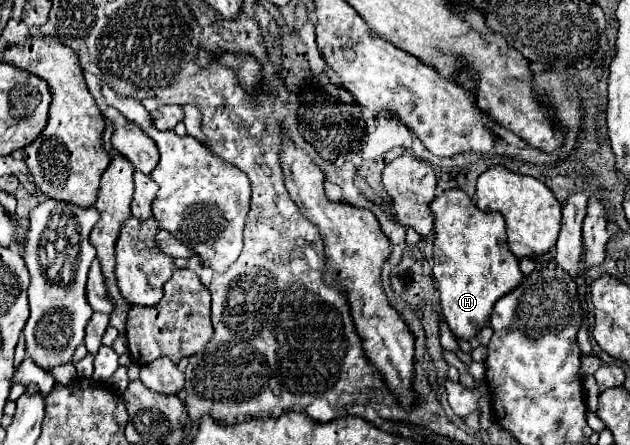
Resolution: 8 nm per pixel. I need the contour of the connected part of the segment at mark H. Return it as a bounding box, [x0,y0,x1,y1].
[431,190,523,340]

